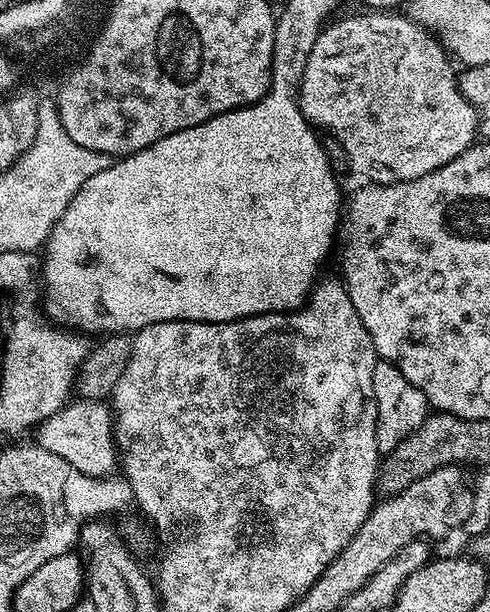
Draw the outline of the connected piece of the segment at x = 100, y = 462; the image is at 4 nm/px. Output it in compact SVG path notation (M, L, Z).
M73 399L66 404L65 408L55 415L51 415L42 425L37 426L35 441L42 449L51 451L51 455L59 455L59 459L67 459L67 463L71 463L71 467L83 471L83 475L108 477L114 472L112 469L118 468L119 465L119 450L113 432L113 423L113 414L110 406L105 401Z

